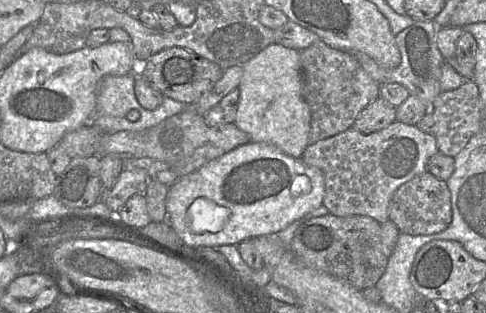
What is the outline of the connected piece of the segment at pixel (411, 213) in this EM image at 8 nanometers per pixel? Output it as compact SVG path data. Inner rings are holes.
M426 171L402 184L389 203L389 220L398 227L400 233L412 236L443 232L452 221L451 193L447 182Z

